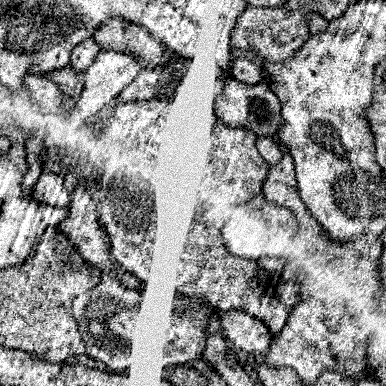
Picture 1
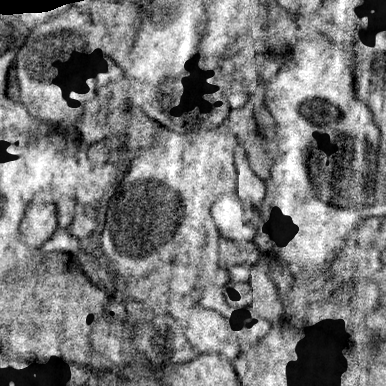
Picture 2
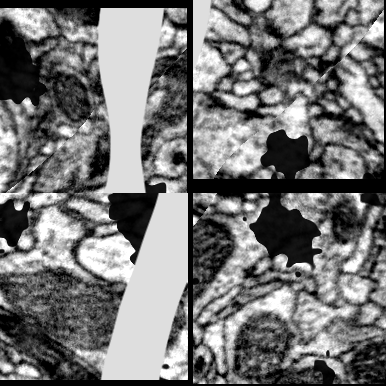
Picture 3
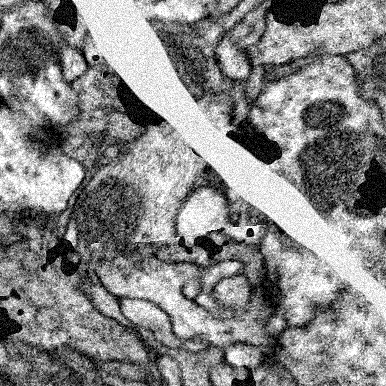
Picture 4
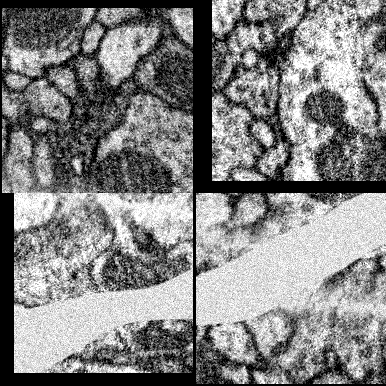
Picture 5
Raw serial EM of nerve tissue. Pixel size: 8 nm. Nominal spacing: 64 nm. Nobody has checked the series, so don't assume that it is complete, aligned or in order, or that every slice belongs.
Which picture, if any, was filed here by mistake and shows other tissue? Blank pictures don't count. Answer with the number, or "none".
3

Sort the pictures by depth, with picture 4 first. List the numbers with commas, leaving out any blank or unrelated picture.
4, 2, 5, 1

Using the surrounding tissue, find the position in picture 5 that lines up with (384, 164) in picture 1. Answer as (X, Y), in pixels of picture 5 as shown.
(385, 135)

